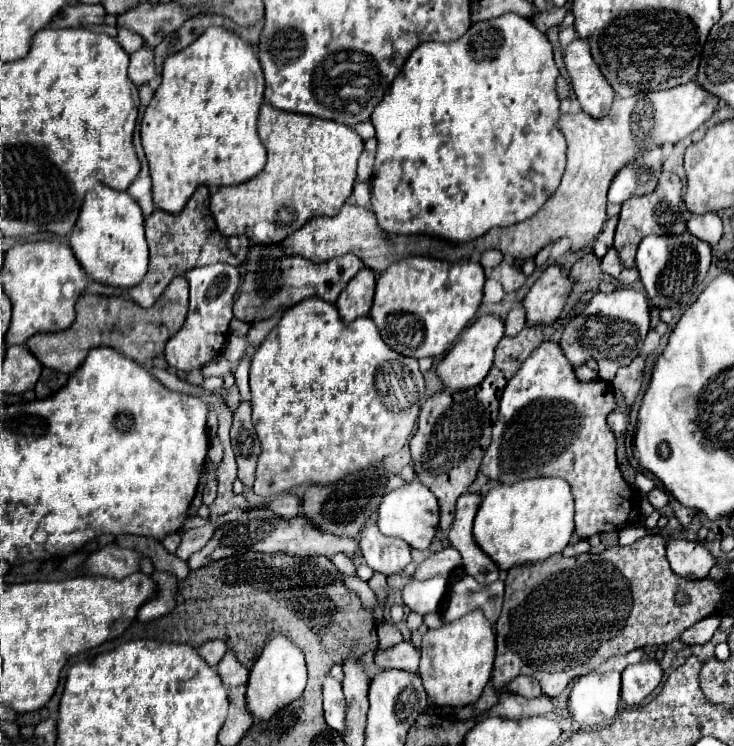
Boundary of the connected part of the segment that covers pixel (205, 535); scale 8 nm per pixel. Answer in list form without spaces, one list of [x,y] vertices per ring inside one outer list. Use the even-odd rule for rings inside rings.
[[[210,520],[210,522],[208,522],[206,526],[202,526],[202,528],[194,528],[194,530],[182,532],[182,542],[180,542],[180,546],[178,546],[178,550],[176,550],[174,554],[180,559],[187,561],[192,552],[200,550],[200,548],[212,538],[214,530],[216,530],[214,520]]]

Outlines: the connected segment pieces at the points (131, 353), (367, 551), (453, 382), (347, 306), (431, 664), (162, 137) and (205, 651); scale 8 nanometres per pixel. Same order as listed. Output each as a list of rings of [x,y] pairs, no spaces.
[[[184,276],[172,280],[172,284],[168,284],[168,288],[162,292],[156,304],[148,310],[140,308],[128,298],[84,294],[76,302],[76,320],[68,330],[54,334],[36,334],[28,340],[26,346],[40,360],[42,366],[48,366],[64,374],[72,374],[84,362],[86,354],[102,344],[116,348],[118,352],[126,354],[138,364],[148,364],[152,362],[152,358],[164,352],[166,342],[184,324],[186,312],[188,312],[188,282]]]
[[[376,522],[362,528],[360,548],[362,548],[362,556],[364,556],[366,564],[372,570],[378,570],[386,576],[394,576],[394,574],[402,572],[412,560],[410,546],[402,538],[384,536],[378,530]]]
[[[480,316],[476,318],[466,330],[462,330],[458,342],[448,350],[444,360],[438,364],[436,374],[442,380],[442,384],[450,390],[468,390],[478,386],[490,372],[492,362],[494,362],[494,350],[496,344],[504,336],[504,322],[498,316]]]
[[[362,268],[342,290],[336,300],[336,308],[346,324],[354,322],[360,316],[368,316],[374,298],[376,278],[370,268]]]
[[[480,610],[470,612],[470,616],[464,616],[452,624],[442,624],[436,630],[428,630],[422,636],[418,674],[426,694],[436,706],[462,708],[480,698],[494,668],[494,638],[494,630],[488,620],[484,620]]]
[[[208,28],[188,48],[172,54],[164,62],[162,82],[150,100],[140,128],[142,146],[150,166],[154,204],[170,214],[178,214],[198,186],[234,186],[252,180],[266,164],[266,148],[258,138],[256,120],[264,94],[264,74],[260,62],[238,34],[224,28]]]
[[[214,640],[214,642],[206,642],[198,648],[200,656],[206,660],[206,664],[210,666],[218,666],[218,662],[222,660],[222,656],[226,654],[226,644],[222,640]]]

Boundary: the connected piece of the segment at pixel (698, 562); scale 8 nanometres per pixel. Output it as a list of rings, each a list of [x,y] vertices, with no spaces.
[[[670,540],[668,562],[678,576],[684,578],[706,578],[716,558],[700,544],[690,540]]]

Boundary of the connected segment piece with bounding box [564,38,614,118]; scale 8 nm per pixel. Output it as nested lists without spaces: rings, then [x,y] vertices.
[[[576,38],[564,54],[564,64],[572,80],[572,88],[582,110],[592,118],[604,118],[610,112],[614,92],[608,88],[602,72],[596,68],[590,52],[588,42]]]

